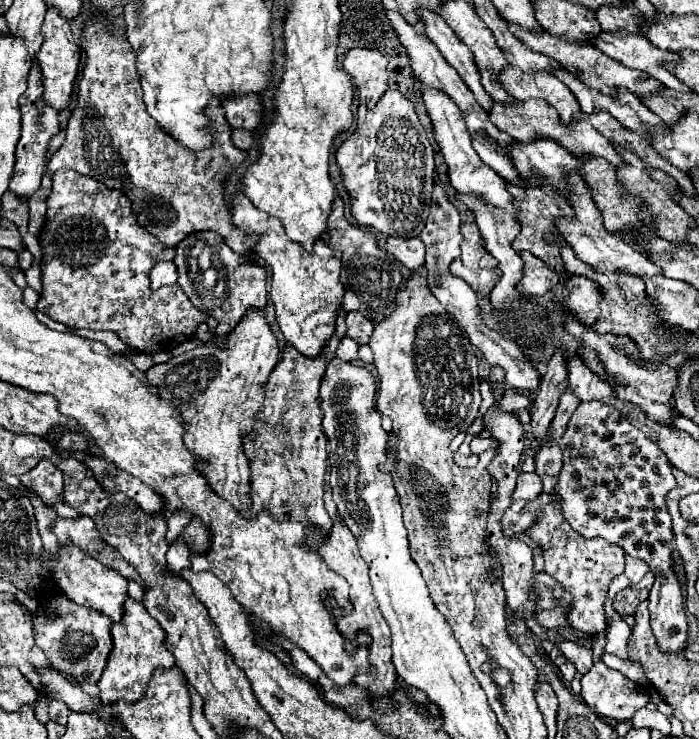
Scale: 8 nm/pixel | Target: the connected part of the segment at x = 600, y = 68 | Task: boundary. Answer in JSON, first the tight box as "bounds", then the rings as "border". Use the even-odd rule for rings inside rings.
{"bounds":[507,23,665,99],"border":[[[507,23],[507,25],[509,25],[509,29],[513,31],[513,35],[515,35],[517,39],[521,39],[531,51],[543,53],[543,55],[547,55],[547,57],[559,61],[559,63],[561,63],[563,67],[567,67],[571,73],[577,73],[579,79],[581,79],[585,85],[589,85],[589,87],[601,91],[603,95],[609,95],[609,97],[617,99],[617,97],[619,97],[617,89],[619,89],[619,87],[625,87],[627,91],[631,91],[631,93],[637,95],[637,97],[651,97],[651,95],[657,95],[659,91],[665,89],[661,81],[653,79],[651,75],[647,75],[647,73],[643,73],[643,71],[635,71],[635,69],[629,69],[629,67],[617,63],[615,59],[611,59],[611,57],[607,57],[605,53],[601,53],[597,47],[571,47],[571,43],[563,43],[563,39],[555,39],[555,35],[547,35],[547,31],[543,31],[545,35],[535,35],[535,33],[531,33],[531,31],[519,31],[519,27],[515,27],[515,23]]]}

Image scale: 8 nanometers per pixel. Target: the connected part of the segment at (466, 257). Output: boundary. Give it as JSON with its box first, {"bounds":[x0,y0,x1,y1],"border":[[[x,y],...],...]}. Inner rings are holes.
{"bounds":[451,223,501,297],"border":[[[475,223],[461,225],[461,255],[451,263],[451,275],[465,279],[479,297],[489,297],[493,285],[501,277],[498,261],[493,259],[479,241]]]}

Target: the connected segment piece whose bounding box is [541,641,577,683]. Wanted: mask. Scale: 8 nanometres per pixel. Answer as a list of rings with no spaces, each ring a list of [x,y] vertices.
[[[543,641],[543,643],[541,643],[541,647],[543,647],[543,651],[549,655],[549,659],[559,667],[559,671],[561,671],[563,679],[565,679],[567,683],[571,683],[571,681],[573,681],[573,677],[575,677],[575,673],[577,673],[575,665],[573,665],[571,661],[567,661],[567,659],[559,653],[559,649],[557,649],[557,647],[553,647],[553,643],[551,643],[551,641]]]

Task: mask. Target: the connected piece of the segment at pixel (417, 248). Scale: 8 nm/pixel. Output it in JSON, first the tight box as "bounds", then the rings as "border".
{"bounds":[387,237,425,269],"border":[[[387,237],[387,253],[391,253],[407,269],[413,269],[425,263],[425,247],[419,237],[415,239]]]}

